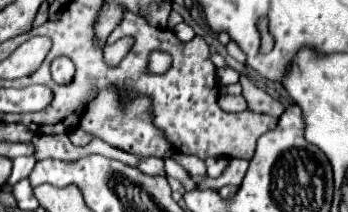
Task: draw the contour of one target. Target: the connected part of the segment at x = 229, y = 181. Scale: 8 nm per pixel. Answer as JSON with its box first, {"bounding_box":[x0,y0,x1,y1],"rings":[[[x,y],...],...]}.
{"bounding_box":[200,159,250,189],"rings":[[[230,159],[230,165],[228,165],[228,169],[218,177],[218,179],[206,179],[206,181],[202,181],[200,185],[202,187],[212,187],[212,189],[222,189],[224,185],[234,185],[234,187],[240,187],[240,183],[242,183],[242,179],[244,179],[244,175],[246,175],[246,169],[248,169],[248,165],[250,165],[250,161],[246,161],[246,159]]]}

